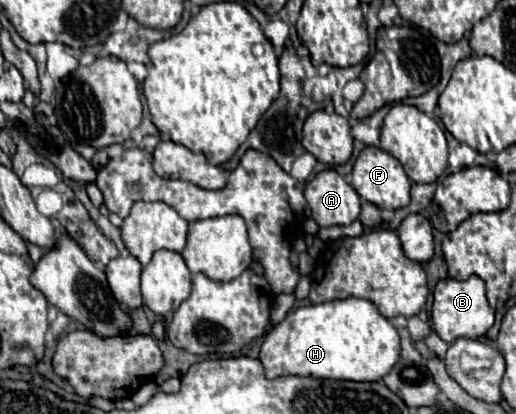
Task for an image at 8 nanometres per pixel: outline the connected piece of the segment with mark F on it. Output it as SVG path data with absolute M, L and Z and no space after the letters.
M367 146L363 148L363 152L357 156L355 166L353 166L353 174L351 174L351 186L357 190L357 194L361 198L365 198L367 202L379 206L381 210L397 210L409 204L409 188L411 188L411 180L407 178L405 170L401 168L401 162L397 158L393 158L391 154L387 154L381 148L375 146Z

